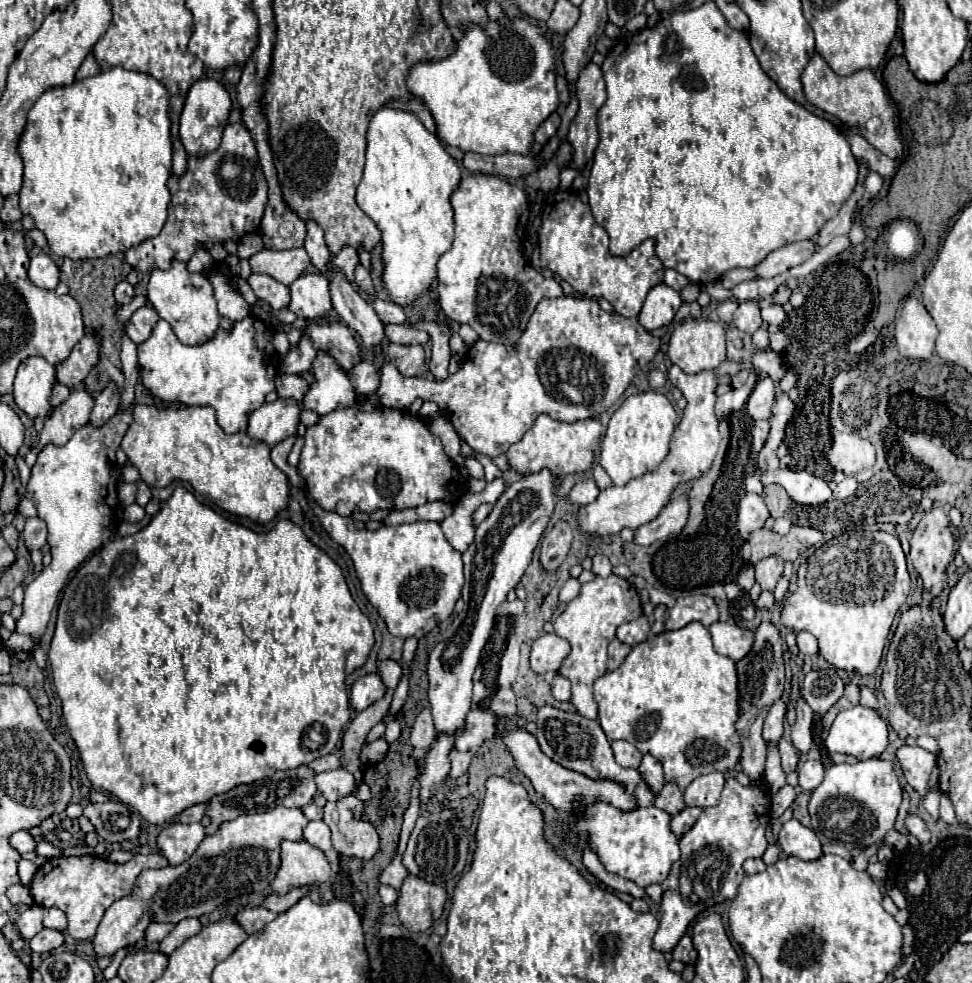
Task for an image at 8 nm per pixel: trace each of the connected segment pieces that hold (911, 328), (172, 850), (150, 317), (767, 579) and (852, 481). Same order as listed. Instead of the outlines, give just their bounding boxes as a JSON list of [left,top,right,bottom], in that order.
[[895,296,937,360],[157,822,205,866],[125,304,159,344],[755,556,783,592],[833,474,857,500]]

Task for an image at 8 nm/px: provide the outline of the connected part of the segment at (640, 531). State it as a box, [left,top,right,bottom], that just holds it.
[635,492,689,546]

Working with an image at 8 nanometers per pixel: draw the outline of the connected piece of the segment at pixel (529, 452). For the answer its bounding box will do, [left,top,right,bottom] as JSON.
[507,414,603,478]

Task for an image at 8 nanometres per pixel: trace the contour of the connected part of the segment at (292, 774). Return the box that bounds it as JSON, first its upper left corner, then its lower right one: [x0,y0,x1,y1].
[205,766,317,826]

